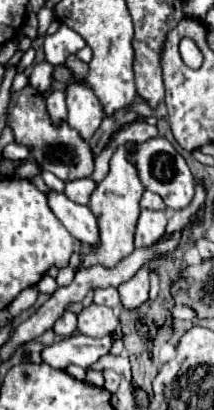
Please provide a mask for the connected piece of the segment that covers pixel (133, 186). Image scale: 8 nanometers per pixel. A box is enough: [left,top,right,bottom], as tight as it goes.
[75,143,145,271]

